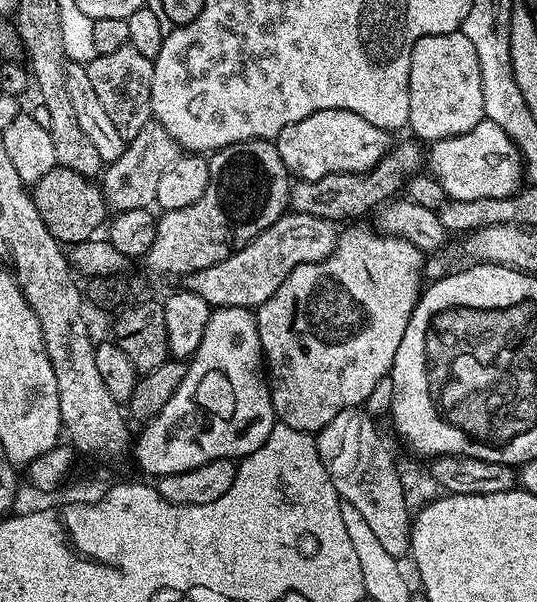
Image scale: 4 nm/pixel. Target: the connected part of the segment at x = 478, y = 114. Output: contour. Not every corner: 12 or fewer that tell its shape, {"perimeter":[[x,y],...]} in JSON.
{"perimeter":[[460,30],[411,48],[408,129],[432,144],[485,118],[479,55]]}

